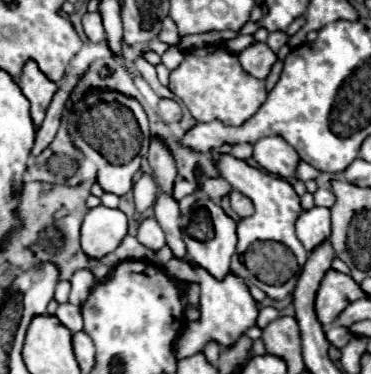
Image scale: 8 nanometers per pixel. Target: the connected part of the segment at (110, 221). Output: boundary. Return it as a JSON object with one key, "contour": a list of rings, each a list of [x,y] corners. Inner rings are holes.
{"contour":[[[91,208],[81,226],[81,248],[89,258],[113,252],[127,234],[127,216],[119,208]]]}

